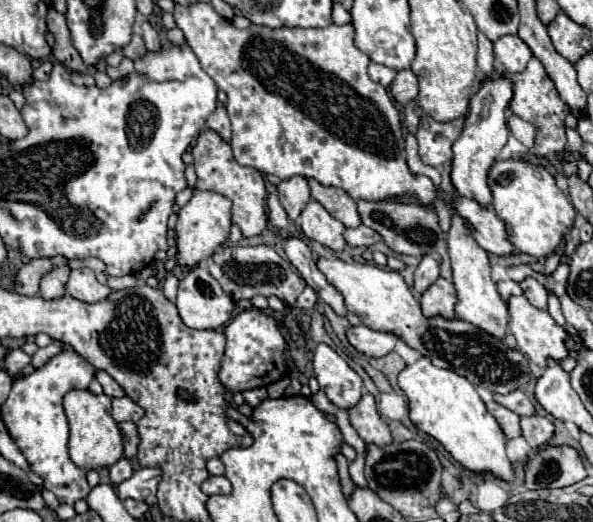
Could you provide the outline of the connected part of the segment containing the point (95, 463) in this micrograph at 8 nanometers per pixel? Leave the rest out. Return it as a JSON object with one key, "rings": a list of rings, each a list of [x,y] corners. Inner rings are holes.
{"rings":[[[70,390],[64,396],[64,412],[69,425],[68,451],[72,462],[80,468],[100,470],[112,466],[122,458],[122,432],[110,416],[112,398],[106,394],[94,394],[90,390]]]}

